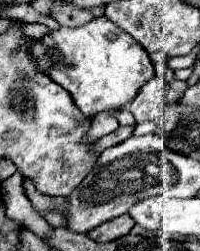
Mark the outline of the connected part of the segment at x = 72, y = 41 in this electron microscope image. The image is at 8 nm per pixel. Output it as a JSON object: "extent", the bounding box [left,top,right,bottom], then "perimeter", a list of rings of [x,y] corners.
{"extent":[24,16,154,118],"perimeter":[[[96,16],[76,28],[58,26],[38,40],[30,38],[24,48],[38,70],[68,90],[88,118],[102,110],[122,108],[154,76],[154,64],[148,52],[106,16]]]}

